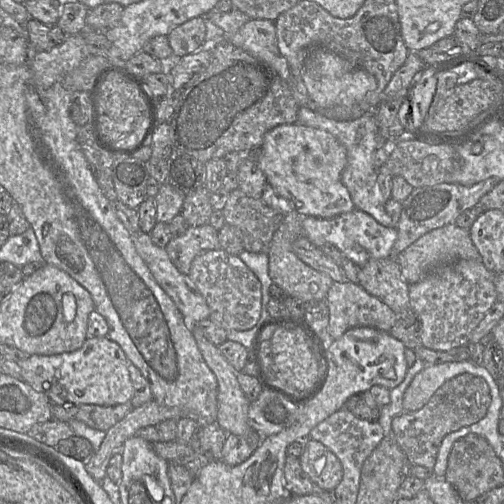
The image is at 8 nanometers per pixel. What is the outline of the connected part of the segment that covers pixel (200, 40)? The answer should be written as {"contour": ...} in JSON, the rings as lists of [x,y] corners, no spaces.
{"contour":[[[195,17],[172,29],[167,38],[174,58],[181,58],[206,47],[206,18]]]}

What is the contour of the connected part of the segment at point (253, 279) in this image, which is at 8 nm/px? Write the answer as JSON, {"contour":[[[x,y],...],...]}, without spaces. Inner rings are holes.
{"contour":[[[222,249],[199,254],[193,259],[188,276],[206,300],[210,309],[209,319],[215,324],[228,332],[250,330],[258,323],[262,309],[261,283],[239,256],[231,255]]]}

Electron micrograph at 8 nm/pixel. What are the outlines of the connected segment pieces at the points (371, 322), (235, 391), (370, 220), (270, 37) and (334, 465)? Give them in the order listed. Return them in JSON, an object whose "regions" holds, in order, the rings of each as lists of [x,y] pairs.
{"regions":[[[[348,280],[333,282],[325,301],[329,310],[328,333],[331,340],[339,339],[347,330],[355,327],[371,327],[389,332],[398,318],[385,303],[367,293],[359,284]]],[[[192,326],[197,346],[218,383],[216,423],[228,434],[243,436],[253,430],[248,424],[250,402],[238,383],[234,368],[227,362],[217,346],[206,339],[202,330]]],[[[358,209],[329,219],[303,217],[301,225],[303,235],[316,247],[332,244],[358,267],[373,259],[388,258],[398,236],[396,228],[382,226],[372,216]]],[[[249,20],[236,33],[226,37],[234,46],[250,53],[283,80],[289,81],[290,68],[287,59],[278,49],[275,21]]],[[[306,439],[299,462],[307,476],[323,490],[332,492],[342,480],[340,460],[318,441]]]]}

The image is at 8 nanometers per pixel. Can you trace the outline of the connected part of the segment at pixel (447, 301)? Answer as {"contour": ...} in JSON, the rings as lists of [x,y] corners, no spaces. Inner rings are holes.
{"contour":[[[459,260],[450,265],[439,266],[430,271],[421,281],[409,285],[409,305],[419,322],[421,345],[436,351],[468,346],[469,334],[497,302],[494,277],[495,274],[486,269],[482,262]]]}

